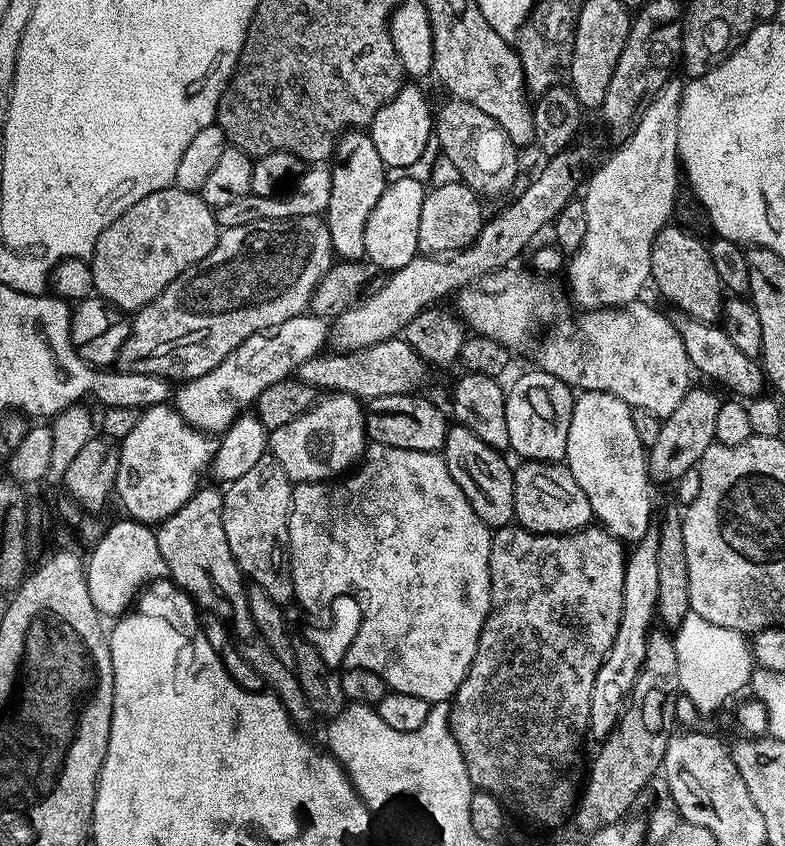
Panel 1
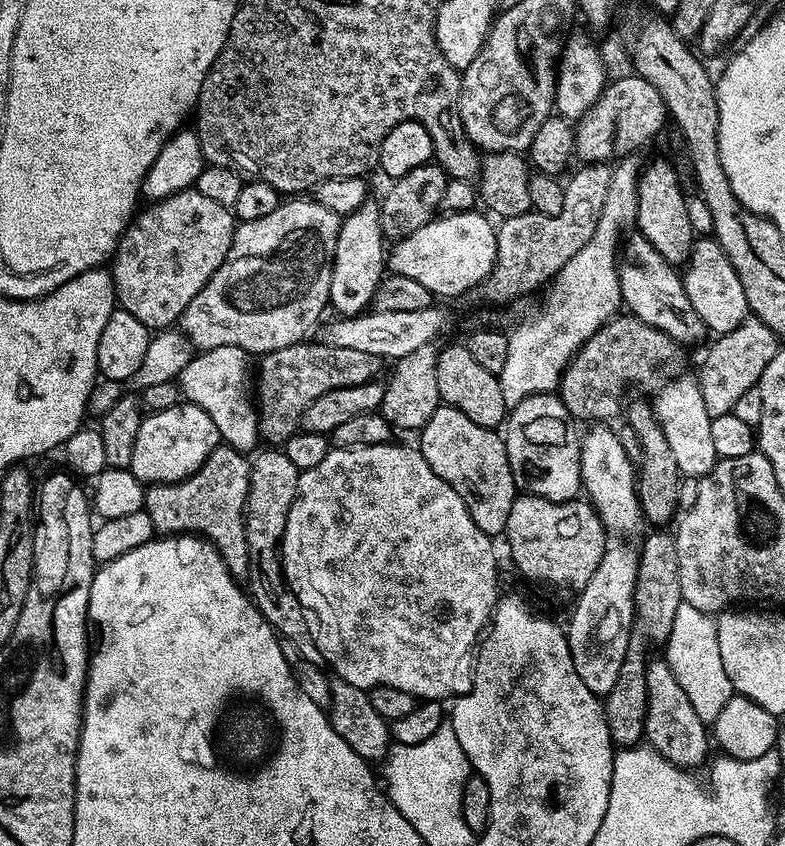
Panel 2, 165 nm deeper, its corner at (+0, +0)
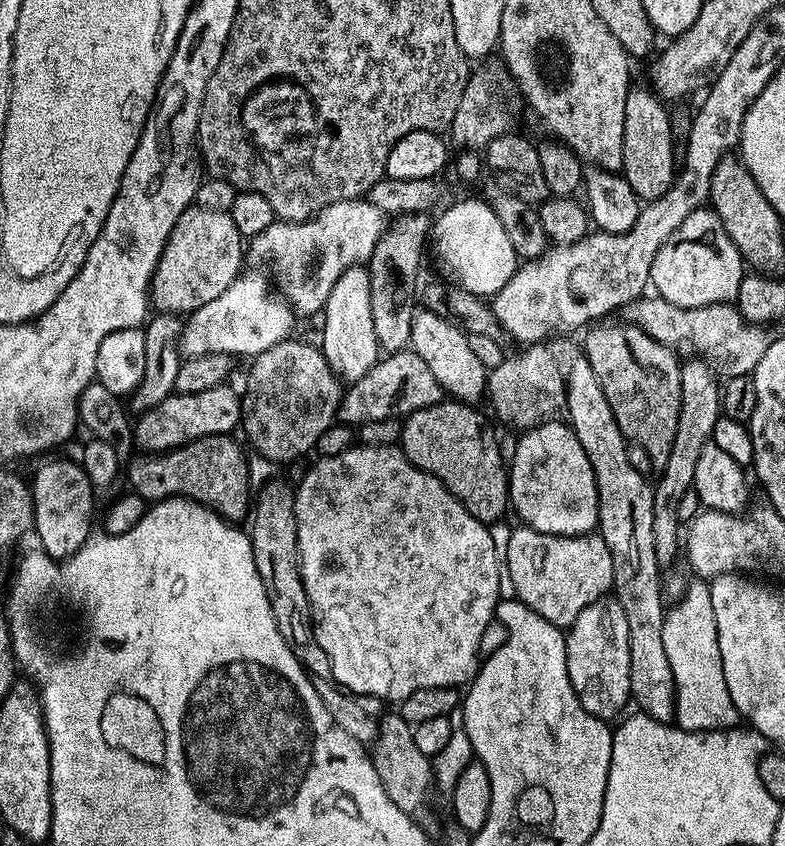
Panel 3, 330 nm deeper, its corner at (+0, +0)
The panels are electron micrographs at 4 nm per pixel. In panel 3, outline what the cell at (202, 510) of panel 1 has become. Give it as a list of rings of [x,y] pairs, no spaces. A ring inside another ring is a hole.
[[[228,434],[203,436],[170,452],[137,455],[128,465],[133,464],[126,468],[126,480],[128,476],[132,483],[131,491],[146,502],[183,498],[214,510],[223,520],[247,521],[254,504],[254,488],[248,479],[249,457],[244,456],[239,442],[232,438]]]

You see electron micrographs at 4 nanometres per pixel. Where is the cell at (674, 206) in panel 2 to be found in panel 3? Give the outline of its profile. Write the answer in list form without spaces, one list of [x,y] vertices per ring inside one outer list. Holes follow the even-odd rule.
[[[629,87],[624,123],[624,167],[622,175],[628,179],[634,194],[641,201],[658,199],[670,190],[678,172],[678,156],[672,153],[672,124],[668,121],[665,101],[651,87]]]

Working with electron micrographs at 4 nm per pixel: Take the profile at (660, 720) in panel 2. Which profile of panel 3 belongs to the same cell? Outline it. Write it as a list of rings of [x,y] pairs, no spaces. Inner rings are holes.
[[[556,338],[551,341],[552,351],[564,374],[564,387],[568,390],[567,423],[572,433],[578,438],[590,466],[594,470],[594,482],[598,486],[598,534],[610,549],[610,558],[614,562],[612,592],[614,598],[626,610],[626,627],[630,630],[630,686],[631,699],[637,704],[643,715],[654,718],[663,724],[669,723],[676,715],[676,687],[674,670],[670,670],[670,658],[666,658],[666,645],[662,642],[662,626],[666,615],[666,597],[662,587],[662,566],[654,554],[654,491],[653,485],[639,472],[639,467],[627,458],[629,441],[625,440],[606,394],[602,394],[602,385],[590,366],[583,347],[572,338]]]

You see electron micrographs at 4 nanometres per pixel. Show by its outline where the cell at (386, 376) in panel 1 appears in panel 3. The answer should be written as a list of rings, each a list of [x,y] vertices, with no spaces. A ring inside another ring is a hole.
[[[289,338],[277,346],[264,350],[251,359],[250,370],[246,376],[246,386],[241,393],[241,429],[257,455],[273,464],[289,464],[312,452],[318,438],[336,422],[343,385],[330,368],[321,349],[308,345],[298,338]]]

